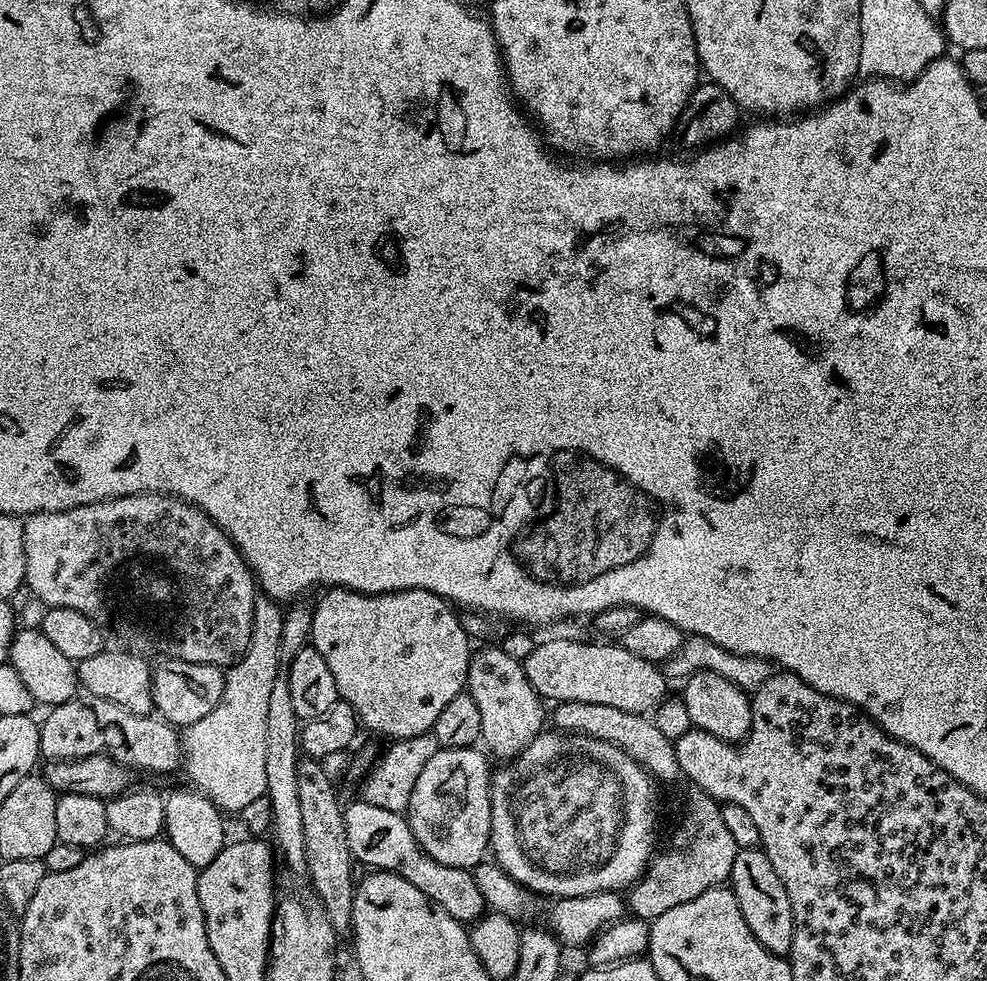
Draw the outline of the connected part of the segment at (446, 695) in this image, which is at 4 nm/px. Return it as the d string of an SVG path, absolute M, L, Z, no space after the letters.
M329 587L328 592L312 608L312 633L310 637L311 647L322 654L326 666L330 666L330 675L334 678L336 695L339 699L345 700L352 709L356 711L357 721L364 724L372 732L380 736L389 736L389 741L414 738L424 733L431 733L434 722L438 722L438 714L446 710L446 706L453 698L465 691L468 683L468 664L472 660L473 649L468 649L470 637L464 629L461 617L456 617L457 609L449 601L444 600L438 594L428 592L424 588L407 588L401 592L355 592L349 588Z

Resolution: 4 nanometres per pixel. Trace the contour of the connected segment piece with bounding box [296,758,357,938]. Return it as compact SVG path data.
M301 758L296 767L298 770L298 802L302 809L302 826L304 827L304 863L306 874L312 878L312 886L316 890L318 902L323 908L329 922L332 924L337 937L346 938L352 936L352 907L354 906L354 894L356 893L357 881L352 880L352 868L354 861L350 854L350 846L346 842L346 822L344 821L344 808L336 797L334 780L327 776L321 761L311 758Z

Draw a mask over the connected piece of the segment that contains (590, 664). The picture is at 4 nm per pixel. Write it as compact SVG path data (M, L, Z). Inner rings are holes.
M540 640L522 661L537 695L550 702L590 702L641 714L655 713L669 695L665 673L657 665L630 654L616 642L587 644L584 640Z

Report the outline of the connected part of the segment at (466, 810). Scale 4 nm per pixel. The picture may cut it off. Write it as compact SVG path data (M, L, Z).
M479 747L440 748L422 769L406 811L414 838L431 860L473 869L489 855L492 778Z

